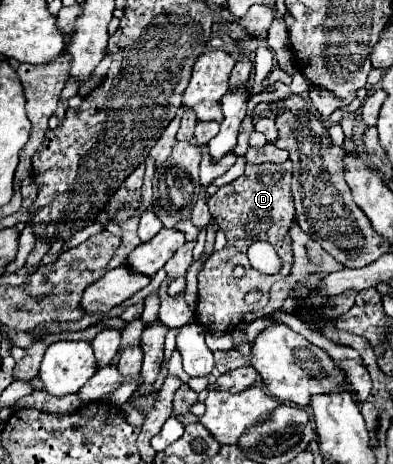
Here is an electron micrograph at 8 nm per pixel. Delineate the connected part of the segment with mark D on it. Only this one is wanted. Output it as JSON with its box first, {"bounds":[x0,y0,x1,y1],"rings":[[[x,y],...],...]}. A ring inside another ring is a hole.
{"bounds":[196,143,294,331],"rings":[[[266,143],[260,149],[250,147],[246,151],[246,171],[236,181],[220,187],[210,199],[208,209],[218,223],[218,229],[226,235],[226,247],[218,253],[212,253],[204,263],[202,271],[198,273],[198,309],[196,321],[202,323],[208,331],[232,331],[246,313],[258,311],[268,303],[268,291],[272,283],[284,279],[290,273],[292,265],[292,247],[288,237],[288,227],[294,221],[294,203],[290,193],[290,179],[292,179],[292,163],[284,149]],[[254,241],[268,241],[282,259],[282,269],[276,275],[264,275],[250,267],[246,251]],[[242,265],[246,269],[246,277],[234,279],[232,269]],[[252,289],[262,291],[262,299],[248,307],[244,303],[244,295]]]}

